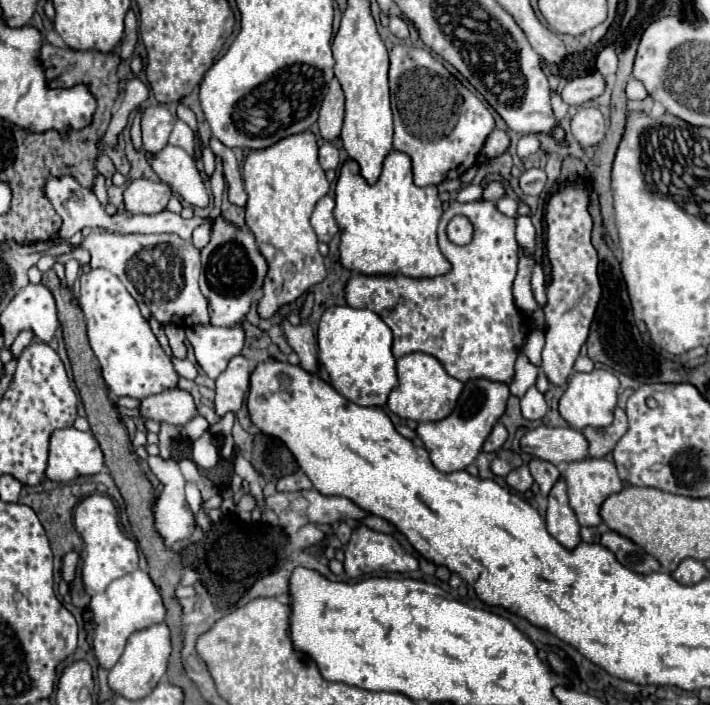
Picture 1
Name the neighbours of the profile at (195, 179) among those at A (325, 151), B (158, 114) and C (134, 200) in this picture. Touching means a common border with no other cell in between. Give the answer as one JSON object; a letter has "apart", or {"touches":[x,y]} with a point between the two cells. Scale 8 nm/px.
{"A":"apart","B":{"touches":[158,153]},"C":{"touches":[167,185]}}

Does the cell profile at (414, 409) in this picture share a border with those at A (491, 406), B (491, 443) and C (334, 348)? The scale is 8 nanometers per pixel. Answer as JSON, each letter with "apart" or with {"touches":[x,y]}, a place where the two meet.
{"A":{"touches":[450,413]},"B":"apart","C":{"touches":[397,381]}}

